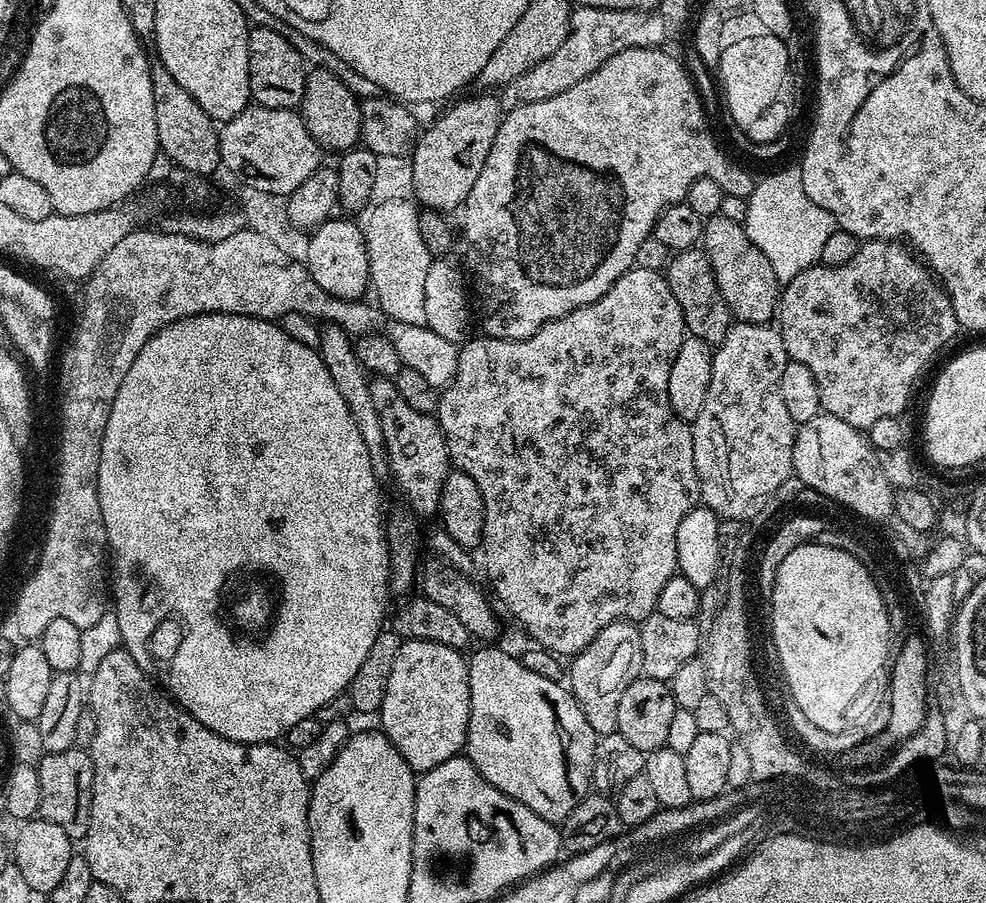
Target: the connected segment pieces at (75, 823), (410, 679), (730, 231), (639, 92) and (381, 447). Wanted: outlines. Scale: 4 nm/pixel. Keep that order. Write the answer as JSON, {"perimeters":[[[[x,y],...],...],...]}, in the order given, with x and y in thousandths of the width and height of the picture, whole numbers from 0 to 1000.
{"perimeters":[[[[76,827],[62,833],[51,833],[43,838],[37,856],[39,857],[39,867],[43,870],[40,907],[55,910],[55,915],[67,919],[67,924],[73,931],[84,931],[91,915],[91,888],[93,887],[93,867],[95,866],[95,848],[92,836],[86,829]]],[[[411,708],[400,729],[383,796],[391,818],[423,857],[468,836],[475,822],[477,800],[477,751],[472,723],[444,711]]],[[[731,238],[715,243],[712,278],[718,283],[720,295],[724,299],[724,308],[728,312],[728,321],[732,326],[736,339],[742,344],[743,351],[749,358],[777,359],[788,349],[793,312],[786,306],[785,296],[782,295],[777,282],[773,281],[773,277],[758,261],[758,255],[754,247],[742,245]]],[[[667,52],[667,53],[640,53],[640,54],[639,54],[639,55],[633,55],[633,56],[631,56],[631,58],[628,58],[628,59],[627,59],[627,60],[623,60],[623,64],[619,64],[619,65],[618,65],[618,66],[616,66],[616,68],[615,68],[615,69],[613,69],[613,70],[612,70],[612,71],[611,71],[611,73],[606,73],[606,78],[602,78],[602,82],[598,82],[598,83],[597,83],[597,84],[595,84],[595,85],[594,85],[594,86],[590,86],[590,91],[582,91],[582,95],[578,95],[578,100],[570,100],[570,104],[562,104],[562,109],[554,109],[554,113],[538,113],[538,114],[537,114],[537,115],[527,115],[527,116],[525,116],[525,117],[524,117],[524,120],[520,120],[520,121],[518,121],[518,122],[515,122],[515,123],[512,123],[512,124],[511,124],[511,125],[510,125],[510,128],[509,128],[509,132],[508,132],[508,134],[507,134],[507,143],[506,143],[506,144],[505,144],[505,148],[504,148],[504,150],[503,150],[503,152],[502,152],[502,153],[501,153],[501,162],[497,162],[497,172],[496,172],[496,173],[494,173],[494,175],[493,175],[493,184],[489,184],[489,193],[485,193],[485,202],[481,202],[481,210],[477,210],[477,215],[476,215],[476,216],[475,216],[475,218],[474,218],[474,219],[472,219],[472,221],[471,221],[471,224],[470,224],[470,227],[469,227],[469,236],[470,236],[470,235],[471,235],[471,266],[472,266],[472,268],[473,268],[473,269],[475,269],[475,297],[476,297],[476,298],[475,298],[475,297],[474,297],[474,300],[475,300],[475,301],[476,301],[476,302],[477,302],[477,306],[478,306],[478,301],[477,301],[477,300],[479,300],[479,306],[480,306],[480,308],[481,308],[481,309],[483,309],[483,323],[484,323],[484,328],[483,328],[483,323],[482,323],[482,328],[481,328],[481,332],[482,332],[482,336],[483,336],[483,332],[484,332],[484,334],[485,334],[485,336],[487,336],[487,359],[488,359],[488,361],[489,361],[489,362],[491,362],[491,363],[488,363],[488,364],[489,364],[489,368],[490,368],[490,371],[493,371],[493,372],[499,372],[499,373],[500,373],[500,374],[501,374],[501,375],[503,375],[503,377],[532,377],[532,375],[533,375],[533,374],[538,374],[538,373],[539,373],[539,372],[540,372],[540,371],[541,371],[541,370],[543,370],[543,369],[544,369],[544,368],[545,368],[545,365],[547,365],[547,363],[549,363],[549,362],[550,362],[550,361],[551,361],[551,359],[553,359],[553,358],[554,358],[554,357],[558,357],[558,355],[559,355],[559,354],[565,354],[565,353],[566,353],[566,352],[570,352],[570,351],[571,351],[571,350],[572,350],[572,349],[573,349],[573,348],[574,348],[574,347],[575,347],[575,346],[581,346],[581,344],[582,344],[582,343],[583,343],[583,342],[584,342],[584,341],[589,341],[589,340],[590,340],[590,339],[594,339],[594,338],[595,338],[595,337],[597,337],[597,336],[598,336],[598,334],[602,334],[602,333],[603,333],[603,332],[605,332],[605,331],[606,331],[606,330],[611,330],[611,326],[615,326],[615,321],[619,321],[619,317],[621,317],[621,316],[622,316],[622,315],[623,315],[623,312],[625,312],[625,311],[626,311],[626,310],[627,310],[627,308],[631,308],[631,303],[635,303],[635,302],[636,302],[636,301],[638,301],[638,299],[640,299],[640,298],[641,298],[641,296],[643,296],[643,293],[644,293],[644,291],[645,291],[645,288],[644,288],[644,282],[645,282],[645,281],[647,281],[647,272],[650,272],[650,271],[651,271],[651,268],[653,268],[653,267],[654,267],[654,266],[656,266],[656,264],[657,264],[657,262],[660,262],[660,261],[661,261],[661,251],[662,251],[662,250],[664,250],[664,249],[665,249],[665,244],[666,244],[666,241],[667,241],[667,240],[668,240],[668,239],[670,239],[670,238],[671,238],[671,237],[672,237],[672,235],[673,235],[673,234],[674,234],[674,233],[675,233],[675,231],[676,231],[676,230],[677,230],[677,229],[680,229],[680,228],[681,228],[681,226],[688,226],[688,225],[691,225],[691,224],[694,224],[694,223],[697,223],[697,220],[698,220],[698,212],[699,212],[699,210],[700,210],[700,208],[701,208],[701,206],[702,206],[702,204],[704,204],[704,203],[706,203],[706,202],[708,202],[708,199],[709,199],[709,198],[723,198],[723,199],[724,199],[724,202],[728,202],[728,204],[729,204],[729,206],[730,206],[730,207],[731,207],[731,208],[732,208],[732,209],[733,209],[733,210],[734,210],[734,216],[746,216],[746,217],[752,217],[752,218],[754,218],[754,219],[759,219],[759,218],[760,218],[760,217],[761,217],[761,216],[762,216],[762,214],[763,214],[763,210],[764,210],[764,207],[765,207],[765,196],[764,196],[764,197],[763,197],[763,195],[762,195],[762,193],[761,193],[761,192],[759,192],[759,190],[758,190],[758,188],[757,188],[757,187],[755,187],[755,186],[749,186],[749,184],[748,184],[748,182],[749,182],[749,181],[747,181],[747,178],[746,178],[746,177],[745,177],[745,176],[743,176],[743,177],[741,177],[741,178],[740,178],[740,179],[735,179],[735,177],[734,177],[734,174],[733,174],[733,173],[730,173],[730,171],[729,171],[729,169],[728,169],[728,167],[727,167],[727,163],[726,163],[726,161],[725,161],[725,153],[724,153],[724,151],[723,151],[723,138],[722,138],[722,137],[721,137],[721,136],[720,136],[720,130],[719,130],[719,131],[718,131],[718,128],[717,128],[717,126],[716,126],[716,125],[714,125],[714,115],[713,115],[713,113],[712,113],[712,112],[710,112],[710,102],[709,102],[709,100],[708,100],[708,99],[706,99],[706,93],[705,93],[705,91],[704,91],[704,90],[702,90],[702,84],[701,84],[701,82],[700,82],[700,81],[698,81],[698,80],[697,80],[697,78],[696,78],[696,76],[694,76],[694,71],[693,71],[693,69],[692,69],[692,68],[690,68],[690,66],[689,66],[689,64],[688,64],[688,63],[686,63],[686,62],[681,62],[681,60],[680,60],[680,59],[677,59],[677,58],[673,58],[673,56],[674,56],[674,54],[673,54],[673,53],[672,53],[672,52]]],[[[330,360],[325,367],[325,395],[332,403],[339,425],[346,433],[351,450],[355,452],[359,467],[362,468],[363,478],[367,482],[367,489],[371,493],[372,503],[375,504],[376,516],[379,519],[380,529],[383,534],[392,533],[397,528],[395,520],[395,507],[391,503],[390,485],[387,482],[387,472],[383,464],[383,454],[380,453],[378,437],[375,436],[375,423],[370,410],[361,398],[358,375],[349,363],[344,360]]]]}

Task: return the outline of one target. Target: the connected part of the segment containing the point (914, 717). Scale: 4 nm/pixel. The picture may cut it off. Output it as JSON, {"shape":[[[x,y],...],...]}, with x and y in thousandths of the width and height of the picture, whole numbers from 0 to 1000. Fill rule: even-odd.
{"shape":[[[921,702],[914,719],[904,728],[901,765],[899,767],[899,788],[901,798],[897,802],[897,811],[881,814],[883,825],[875,825],[870,837],[858,842],[858,852],[875,853],[892,845],[910,824],[915,823],[923,813],[927,813],[935,804],[937,790],[942,783],[941,776],[941,718],[933,704]]]}

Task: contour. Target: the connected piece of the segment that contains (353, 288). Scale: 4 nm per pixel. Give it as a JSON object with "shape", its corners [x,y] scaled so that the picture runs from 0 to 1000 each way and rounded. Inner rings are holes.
{"shape":[[[334,241],[311,262],[313,283],[311,286],[312,302],[323,312],[331,326],[348,332],[363,332],[375,319],[373,305],[372,268],[370,254],[365,248],[361,249],[357,241],[341,244]]]}

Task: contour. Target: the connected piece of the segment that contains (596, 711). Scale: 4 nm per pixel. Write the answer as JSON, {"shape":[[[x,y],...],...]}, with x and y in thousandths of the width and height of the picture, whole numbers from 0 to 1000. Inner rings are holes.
{"shape":[[[639,687],[619,689],[619,693],[612,695],[606,702],[606,707],[602,707],[602,711],[598,711],[598,715],[594,715],[589,722],[579,728],[574,740],[574,757],[580,772],[586,777],[590,791],[594,791],[594,800],[598,800],[598,808],[602,808],[605,816],[625,810],[627,804],[627,776],[630,775],[635,760],[639,760],[639,755],[643,755],[650,746],[651,707],[649,705],[648,694]]]}

